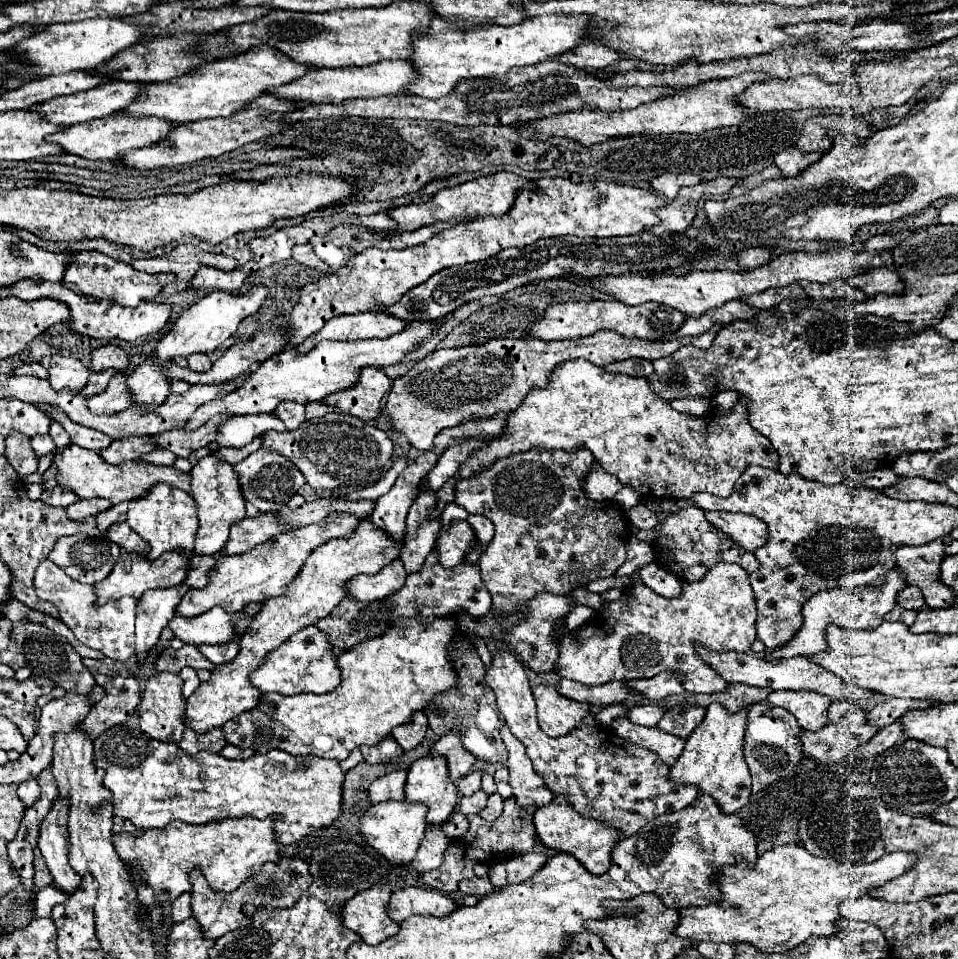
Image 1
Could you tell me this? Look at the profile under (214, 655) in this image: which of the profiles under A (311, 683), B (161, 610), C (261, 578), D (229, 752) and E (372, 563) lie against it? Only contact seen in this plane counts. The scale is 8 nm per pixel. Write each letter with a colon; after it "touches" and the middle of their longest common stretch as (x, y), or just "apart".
A: apart
B: apart
C: apart
D: apart
E: touches (233, 658)

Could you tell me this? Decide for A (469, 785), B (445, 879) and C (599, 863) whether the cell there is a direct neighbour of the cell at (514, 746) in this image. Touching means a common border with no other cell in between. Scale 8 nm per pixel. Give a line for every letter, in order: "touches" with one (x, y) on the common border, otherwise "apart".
A: apart
B: touches (518, 804)
C: touches (544, 805)

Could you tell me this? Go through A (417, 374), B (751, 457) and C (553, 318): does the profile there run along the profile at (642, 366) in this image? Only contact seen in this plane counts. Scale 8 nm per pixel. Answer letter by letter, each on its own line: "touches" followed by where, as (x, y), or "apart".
A: touches (629, 358)
B: touches (624, 374)
C: apart

